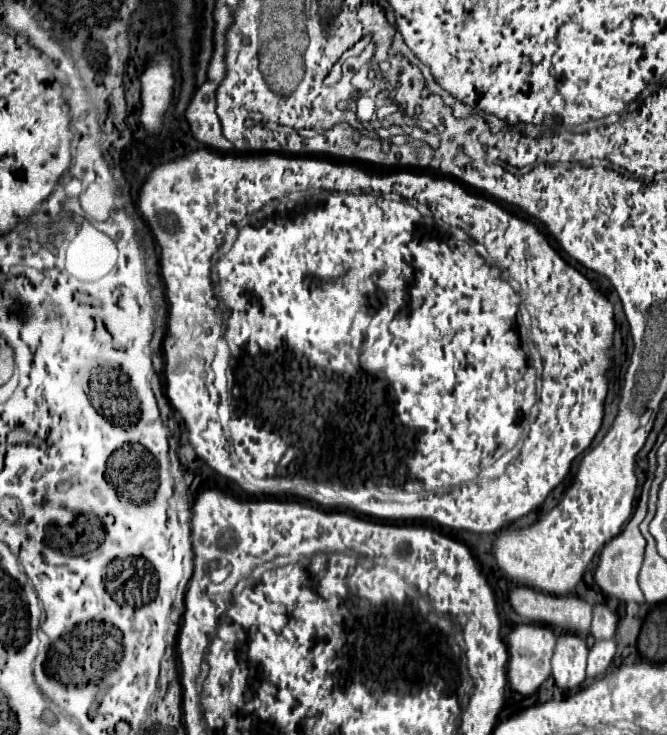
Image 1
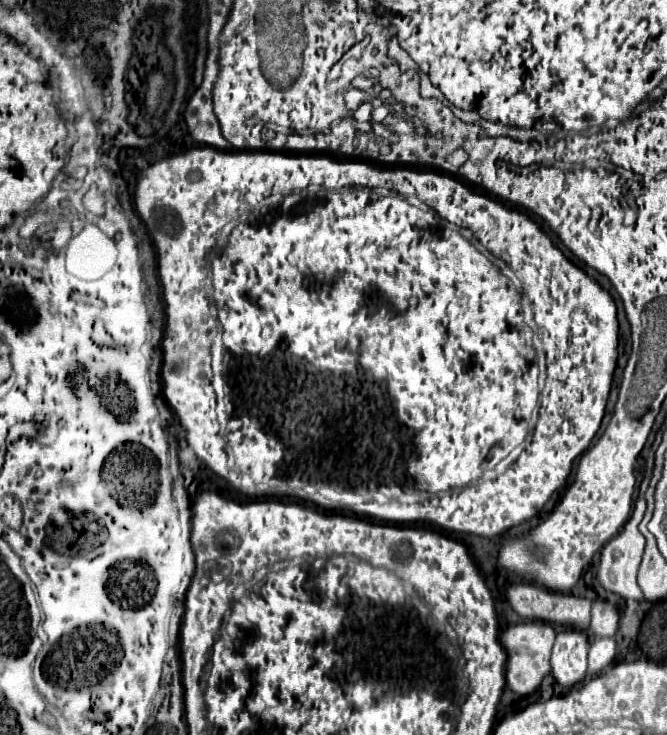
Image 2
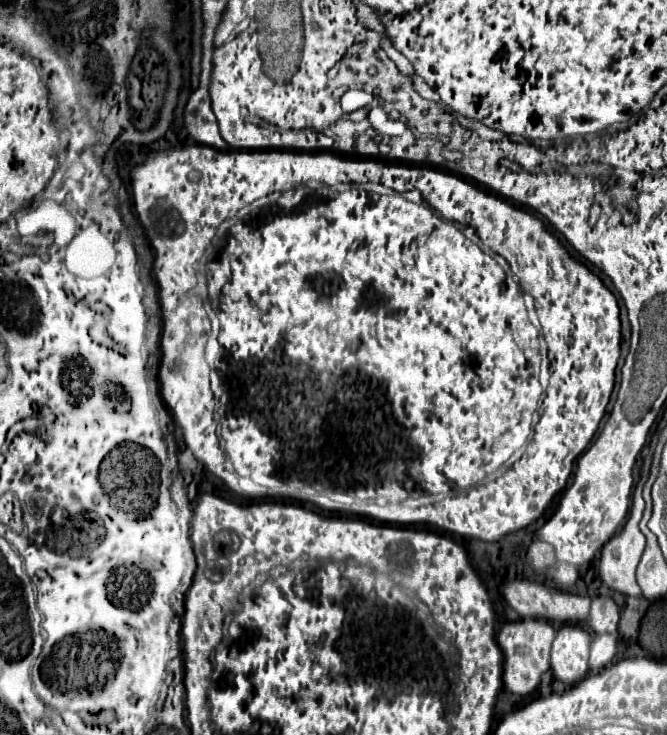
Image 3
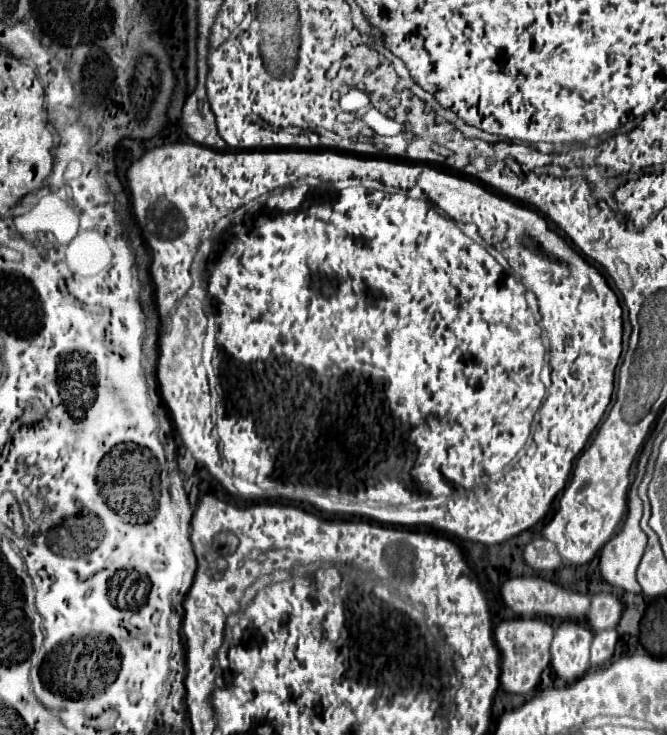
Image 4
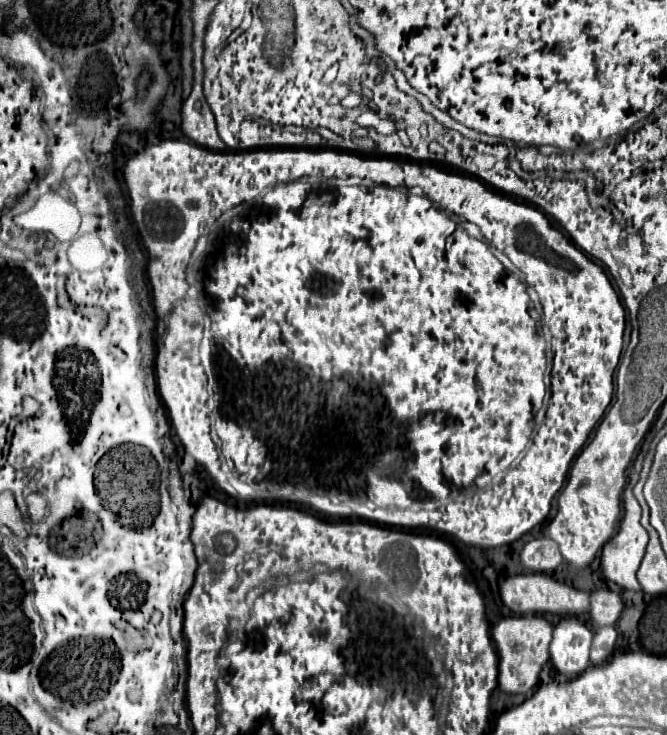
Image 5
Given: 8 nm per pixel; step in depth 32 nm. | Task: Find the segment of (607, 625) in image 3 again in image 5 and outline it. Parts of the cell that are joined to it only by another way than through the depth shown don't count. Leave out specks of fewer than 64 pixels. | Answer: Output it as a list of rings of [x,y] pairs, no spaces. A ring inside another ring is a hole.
[[[598,588],[592,592],[590,596],[590,618],[592,618],[592,624],[594,626],[612,626],[616,624],[622,608],[624,608],[624,602],[622,602],[622,596],[614,590],[608,590],[608,588]]]

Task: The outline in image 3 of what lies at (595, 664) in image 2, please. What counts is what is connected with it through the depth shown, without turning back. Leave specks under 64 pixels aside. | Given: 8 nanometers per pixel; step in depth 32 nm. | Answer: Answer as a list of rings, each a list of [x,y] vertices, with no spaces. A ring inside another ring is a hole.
[[[596,634],[590,646],[590,670],[604,668],[616,652],[616,634]]]

